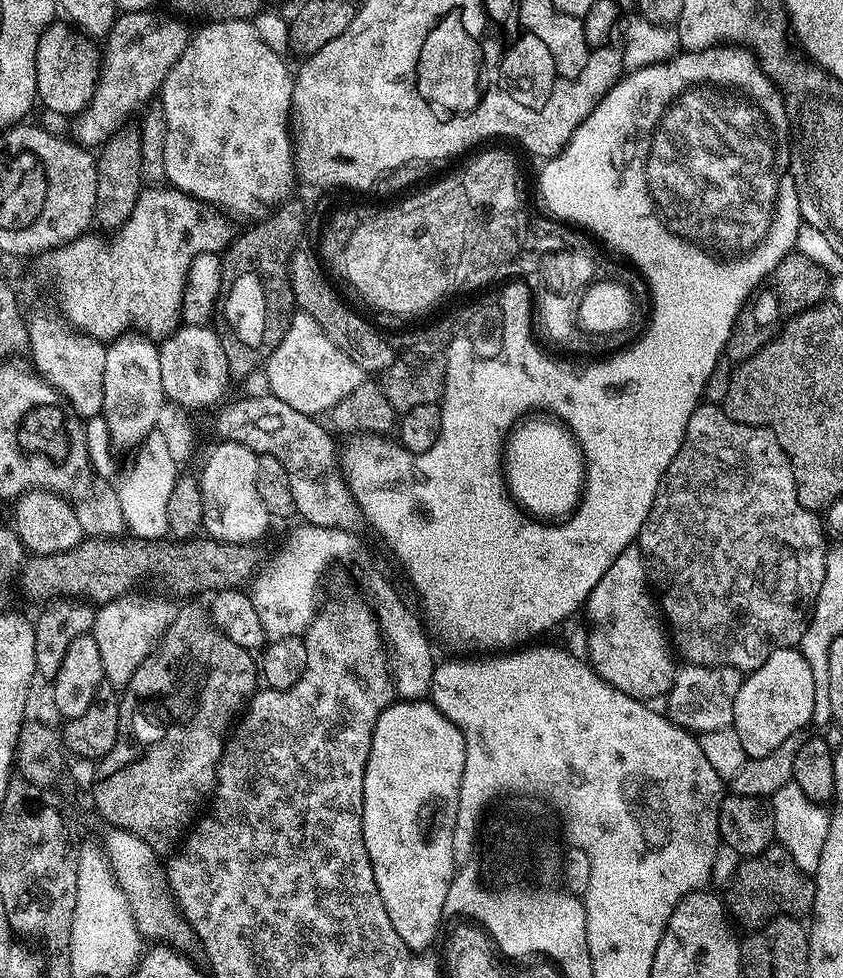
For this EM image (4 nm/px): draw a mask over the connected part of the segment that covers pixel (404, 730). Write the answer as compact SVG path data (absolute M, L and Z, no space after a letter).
M427 699L423 700L400 700L388 705L387 708L382 710L382 714L378 718L378 722L374 726L374 734L370 742L370 754L366 762L366 774L364 775L364 805L362 806L362 834L366 842L366 854L370 854L370 866L374 870L374 882L378 882L378 894L382 894L382 902L386 906L386 914L390 914L390 922L394 926L394 930L398 930L398 938L402 938L402 942L406 942L406 946L410 950L423 950L431 949L433 947L436 935L442 932L442 906L446 902L446 894L452 885L452 878L454 875L454 840L452 844L452 835L456 832L456 815L461 811L458 806L458 796L460 794L460 787L462 786L462 770L466 766L466 742L464 735L460 732L460 728L454 722L450 722L450 718L443 716L435 704L429 702Z

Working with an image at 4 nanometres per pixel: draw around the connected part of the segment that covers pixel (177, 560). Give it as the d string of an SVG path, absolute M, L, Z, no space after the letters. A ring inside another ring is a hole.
M85 538L79 546L65 552L50 556L32 556L24 565L22 573L22 588L29 592L39 602L47 602L53 598L72 597L82 595L85 599L94 601L97 605L109 604L129 591L128 588L135 580L146 575L147 572L156 572L159 568L165 568L176 579L176 588L188 598L191 592L204 592L207 588L213 590L235 589L245 587L257 575L256 567L260 564L260 552L255 543L231 544L211 538L196 538L185 542L171 542L172 544L160 544L164 542L149 542L144 538L118 538L106 540L103 538Z

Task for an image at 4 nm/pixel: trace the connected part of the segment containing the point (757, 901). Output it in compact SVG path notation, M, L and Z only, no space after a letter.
M776 842L762 850L762 854L741 861L731 886L726 890L726 908L737 925L745 924L745 929L755 930L770 923L775 916L807 917L812 911L815 897L813 877L798 870L794 858L790 858L786 849Z

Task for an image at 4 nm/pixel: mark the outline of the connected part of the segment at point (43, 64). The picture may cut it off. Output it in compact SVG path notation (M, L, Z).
M53 22L49 24L48 29L42 34L38 42L36 51L36 94L39 103L45 109L56 110L69 118L75 118L87 108L88 103L94 98L96 83L100 81L100 70L102 67L102 52L98 47L97 41L84 35L77 30L71 23Z

